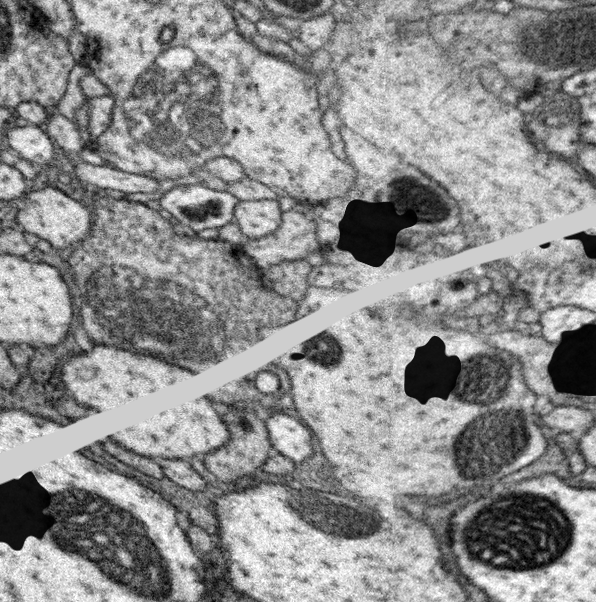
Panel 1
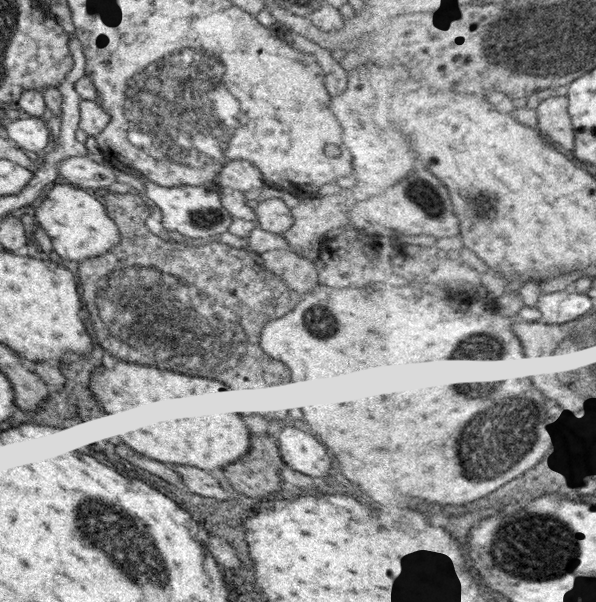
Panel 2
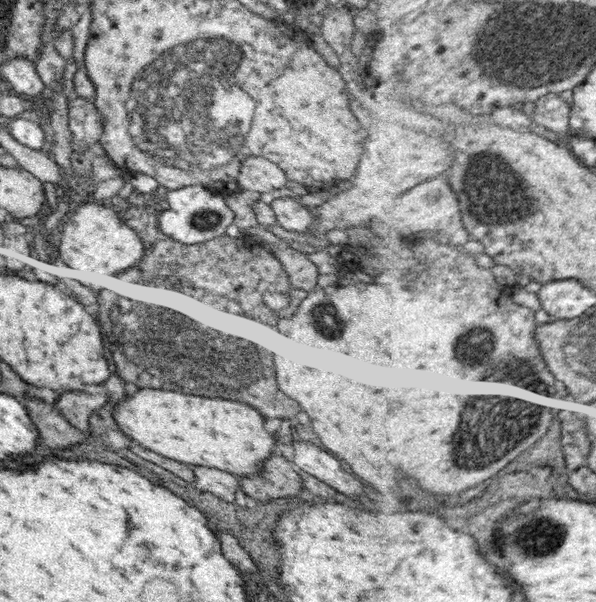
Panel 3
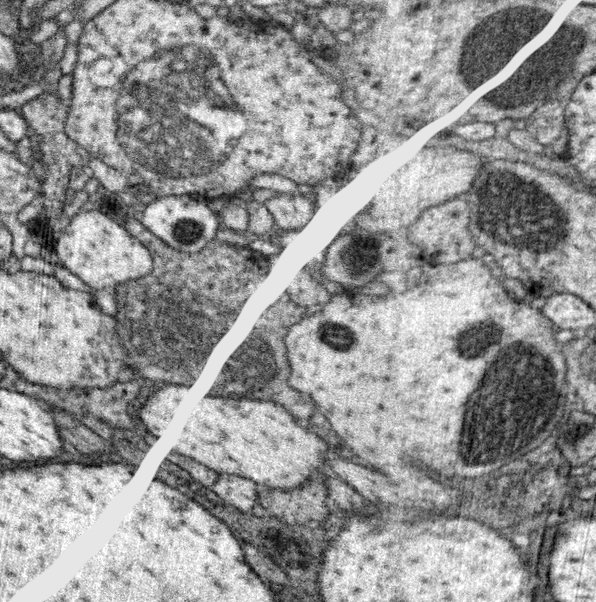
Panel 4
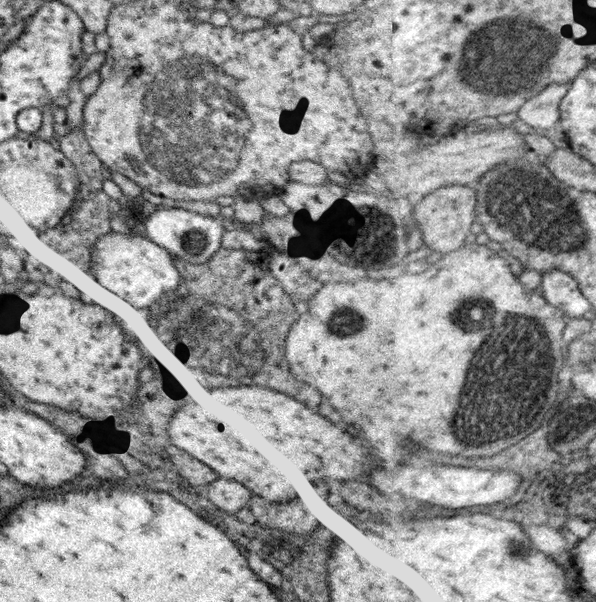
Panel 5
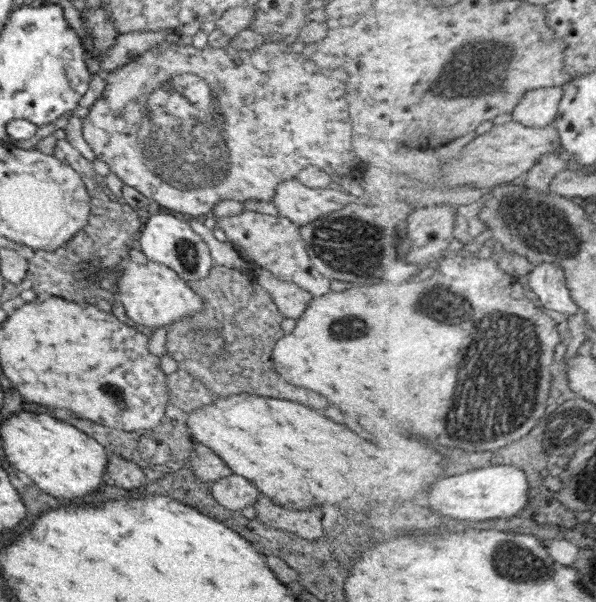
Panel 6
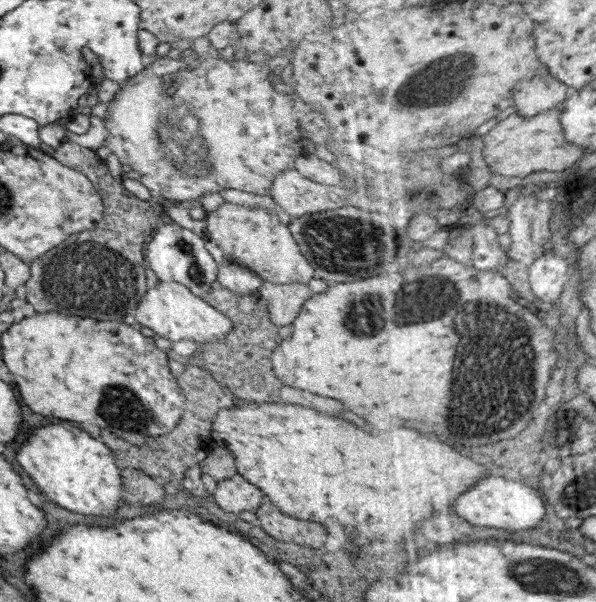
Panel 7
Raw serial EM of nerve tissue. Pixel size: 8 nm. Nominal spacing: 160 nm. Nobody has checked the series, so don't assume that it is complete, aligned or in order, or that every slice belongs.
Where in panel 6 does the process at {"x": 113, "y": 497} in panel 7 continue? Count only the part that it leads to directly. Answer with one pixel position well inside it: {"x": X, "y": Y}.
{"x": 62, "y": 461}

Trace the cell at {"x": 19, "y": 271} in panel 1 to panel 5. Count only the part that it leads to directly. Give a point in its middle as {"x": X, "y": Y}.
{"x": 64, "y": 353}

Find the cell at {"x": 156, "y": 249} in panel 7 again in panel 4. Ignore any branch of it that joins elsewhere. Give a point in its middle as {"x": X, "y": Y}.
{"x": 183, "y": 225}

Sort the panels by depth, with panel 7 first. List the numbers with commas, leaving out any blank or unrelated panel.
7, 6, 5, 4, 3, 2, 1

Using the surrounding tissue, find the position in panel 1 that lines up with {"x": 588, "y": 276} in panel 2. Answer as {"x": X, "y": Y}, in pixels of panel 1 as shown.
{"x": 592, "y": 287}

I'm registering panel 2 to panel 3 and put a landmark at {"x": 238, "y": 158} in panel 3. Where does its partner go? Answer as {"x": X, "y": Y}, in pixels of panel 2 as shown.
{"x": 233, "y": 162}

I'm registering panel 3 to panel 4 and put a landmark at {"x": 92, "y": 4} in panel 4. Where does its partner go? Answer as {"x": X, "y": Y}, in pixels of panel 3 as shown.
{"x": 102, "y": 0}

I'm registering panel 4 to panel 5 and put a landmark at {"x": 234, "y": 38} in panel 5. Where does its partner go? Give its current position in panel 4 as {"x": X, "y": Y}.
{"x": 217, "y": 35}

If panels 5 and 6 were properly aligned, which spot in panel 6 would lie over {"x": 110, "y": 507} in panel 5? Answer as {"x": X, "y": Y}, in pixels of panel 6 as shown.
{"x": 116, "y": 500}

